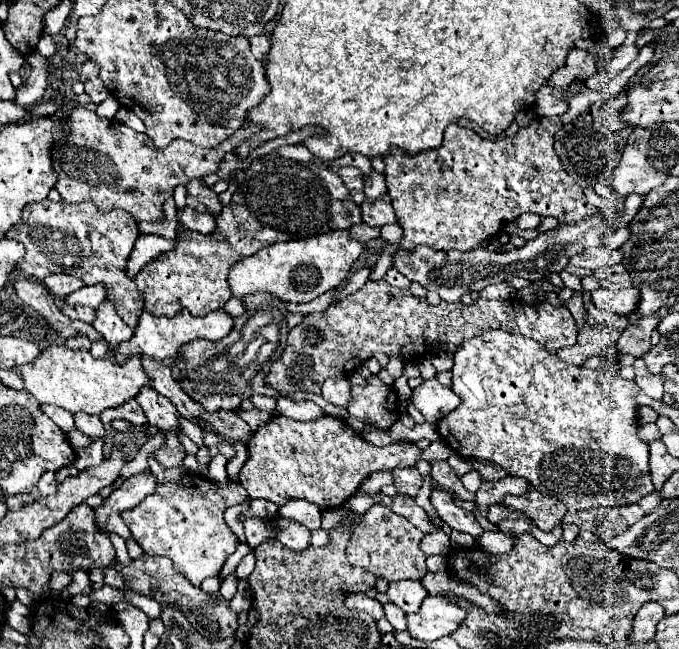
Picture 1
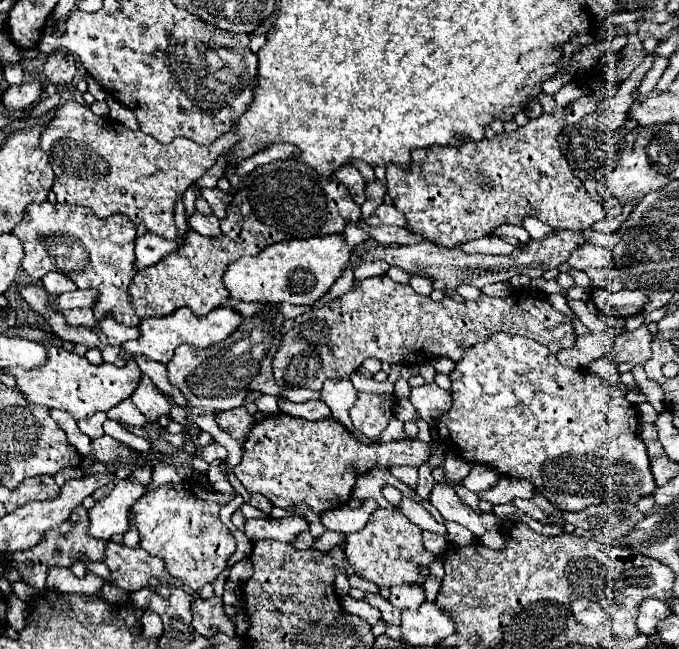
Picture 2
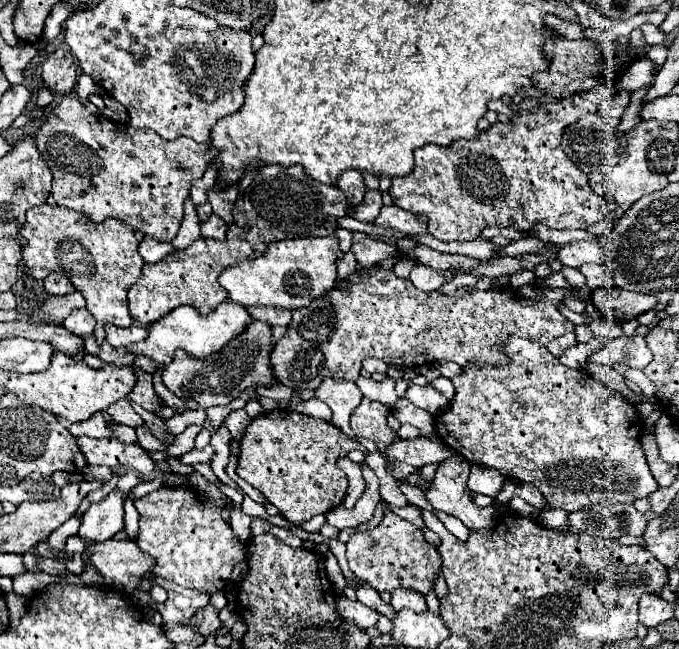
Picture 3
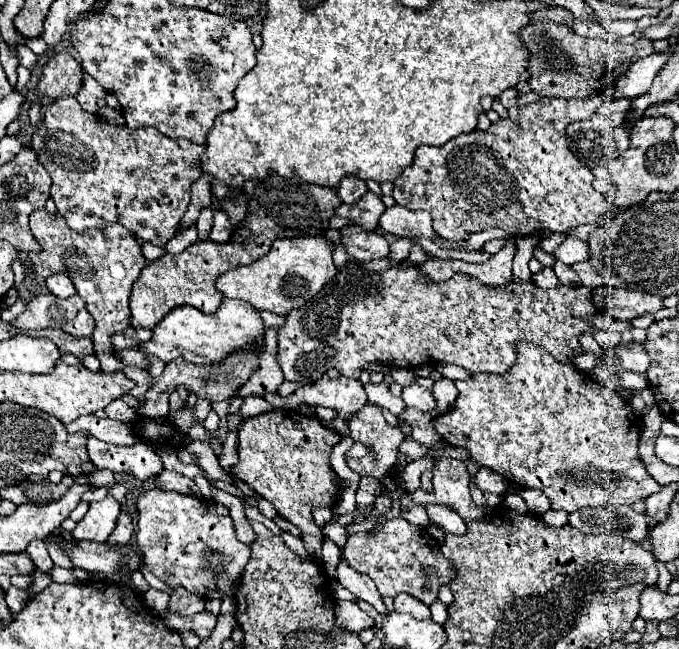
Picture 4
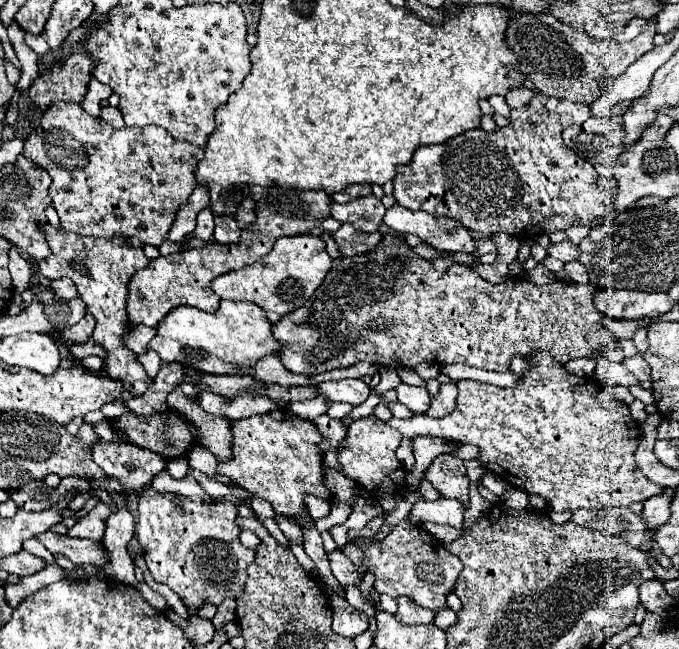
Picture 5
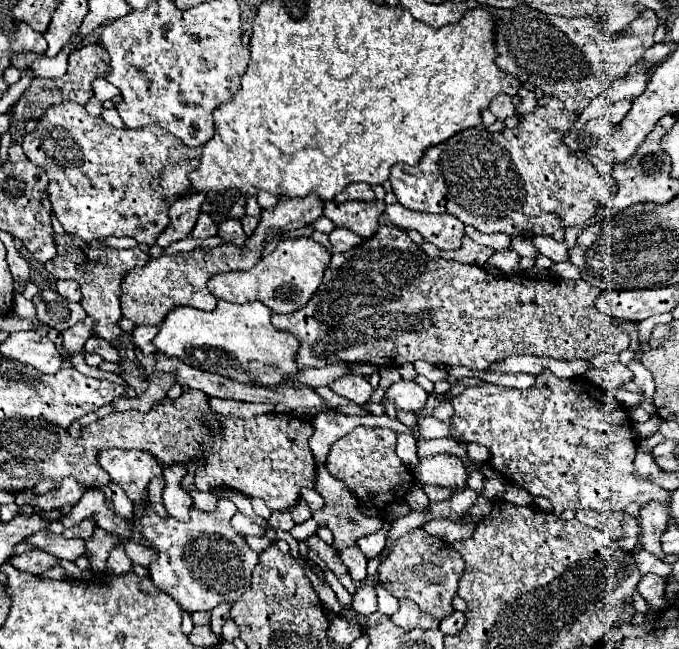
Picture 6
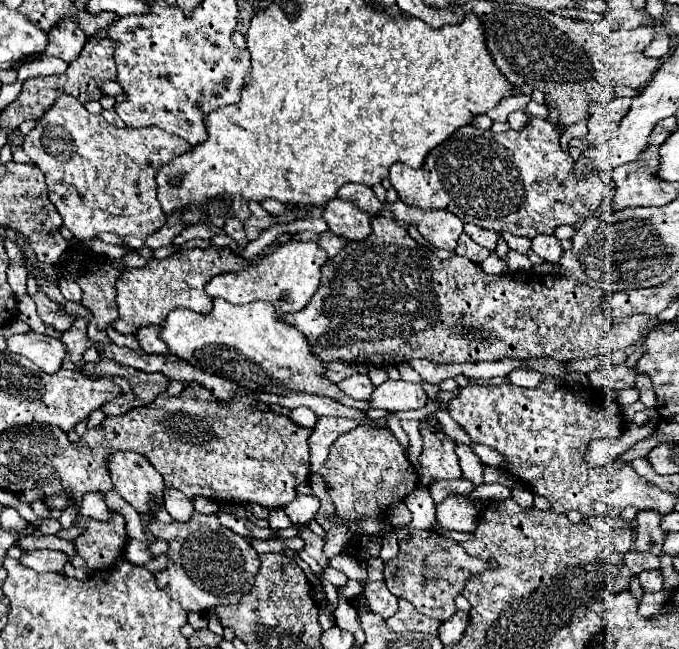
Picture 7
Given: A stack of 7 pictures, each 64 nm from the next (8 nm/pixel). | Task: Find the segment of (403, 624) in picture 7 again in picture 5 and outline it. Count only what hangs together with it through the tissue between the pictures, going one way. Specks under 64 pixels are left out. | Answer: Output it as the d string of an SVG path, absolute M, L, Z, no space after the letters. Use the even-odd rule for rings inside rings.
M406 596L398 598L398 610L396 610L396 620L408 626L414 624L432 624L434 622L434 612L428 612L426 608L420 608L418 604L414 604L412 600L408 600Z

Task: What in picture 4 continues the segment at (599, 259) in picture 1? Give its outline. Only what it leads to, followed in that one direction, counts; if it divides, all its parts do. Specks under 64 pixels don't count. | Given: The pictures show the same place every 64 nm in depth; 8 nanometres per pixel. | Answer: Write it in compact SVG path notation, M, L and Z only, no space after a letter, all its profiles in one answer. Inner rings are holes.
M566 238L556 250L554 250L556 260L572 266L576 262L582 262L588 258L588 244L576 238Z

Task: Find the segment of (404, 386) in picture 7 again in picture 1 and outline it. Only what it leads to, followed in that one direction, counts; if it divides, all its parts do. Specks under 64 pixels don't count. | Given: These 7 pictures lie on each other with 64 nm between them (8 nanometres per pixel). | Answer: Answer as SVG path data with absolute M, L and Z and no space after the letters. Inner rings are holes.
M432 378L414 388L412 404L420 410L428 424L438 424L440 418L444 418L460 404L460 398L450 388L444 388L436 378Z

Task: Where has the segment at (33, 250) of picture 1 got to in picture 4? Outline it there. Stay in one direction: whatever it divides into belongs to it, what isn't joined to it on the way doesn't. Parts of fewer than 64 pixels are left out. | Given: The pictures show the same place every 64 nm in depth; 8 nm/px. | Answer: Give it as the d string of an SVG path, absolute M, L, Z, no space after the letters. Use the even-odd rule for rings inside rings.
M40 210L30 216L30 228L32 234L38 236L42 252L30 254L30 264L34 272L42 278L48 278L56 272L64 272L70 276L70 280L76 286L76 292L86 302L86 310L96 320L94 328L94 348L96 356L101 363L101 370L105 373L124 373L130 380L136 382L136 386L130 390L130 394L138 400L144 400L146 390L150 388L152 379L146 370L136 366L127 366L116 356L116 350L112 350L112 336L116 332L122 332L130 327L130 288L136 282L140 270L146 266L146 258L142 256L142 250L124 226L108 226L104 230L88 230L88 232L72 232L68 224L64 224L62 216L52 218L46 210Z

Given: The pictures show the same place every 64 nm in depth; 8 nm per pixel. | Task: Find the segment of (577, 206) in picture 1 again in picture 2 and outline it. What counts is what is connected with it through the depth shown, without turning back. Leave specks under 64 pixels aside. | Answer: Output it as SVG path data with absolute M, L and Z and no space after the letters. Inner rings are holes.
M594 88L590 94L570 102L558 112L546 114L528 120L516 132L500 132L494 138L482 138L480 142L462 142L460 146L428 146L412 152L412 170L404 172L394 164L386 168L386 188L394 206L406 216L408 230L430 238L438 246L454 248L460 242L476 240L492 232L500 224L522 226L526 216L536 216L554 230L586 230L594 222L606 216L606 210L600 202L592 200L584 188L584 182L574 176L568 160L558 148L558 136L566 124L580 122L582 116L596 112L600 90Z

